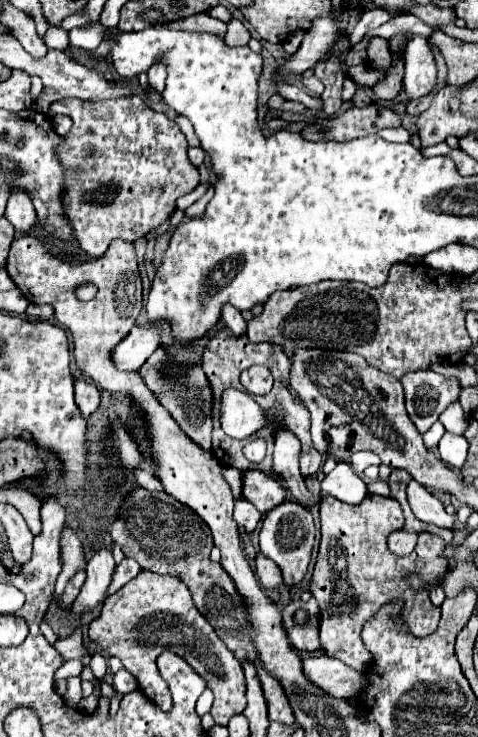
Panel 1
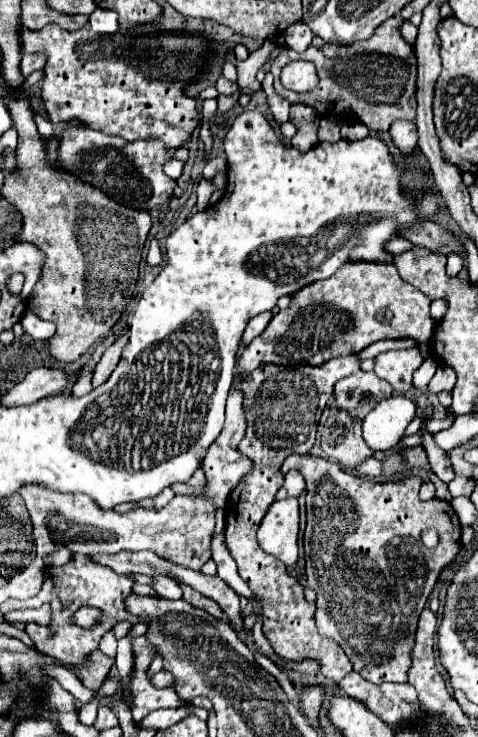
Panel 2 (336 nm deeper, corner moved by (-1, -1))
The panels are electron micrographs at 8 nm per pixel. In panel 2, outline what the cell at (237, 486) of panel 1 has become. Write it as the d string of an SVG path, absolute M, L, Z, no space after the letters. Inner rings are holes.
M291 455L283 461L281 473L297 469L307 481L307 529L305 529L305 571L307 587L317 593L317 629L323 637L337 641L353 663L353 669L373 683L407 681L407 669L411 665L411 637L415 637L415 625L419 613L425 609L441 571L451 565L461 545L461 525L453 507L447 501L433 499L421 501L419 487L423 485L419 475L409 475L399 481L373 481L353 475L341 465L321 457L297 457ZM437 529L439 545L427 549L421 541L421 531Z

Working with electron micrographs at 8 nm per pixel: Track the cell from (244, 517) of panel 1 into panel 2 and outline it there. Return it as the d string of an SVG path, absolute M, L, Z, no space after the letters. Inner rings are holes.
M347 355L335 357L319 367L283 367L263 363L259 369L245 375L241 381L241 391L243 409L247 415L247 433L241 441L241 453L255 461L255 469L239 483L237 489L231 491L225 511L225 545L231 557L237 561L241 579L263 603L263 633L271 641L275 653L289 661L317 659L323 665L323 675L333 681L339 681L351 673L353 663L345 651L335 645L335 641L317 633L313 619L315 603L305 601L299 581L287 575L285 565L279 559L261 551L255 535L269 505L275 501L277 489L281 487L281 463L289 455L307 455L311 451L315 445L317 423L327 401L331 399L335 381L359 369L361 359L357 355Z

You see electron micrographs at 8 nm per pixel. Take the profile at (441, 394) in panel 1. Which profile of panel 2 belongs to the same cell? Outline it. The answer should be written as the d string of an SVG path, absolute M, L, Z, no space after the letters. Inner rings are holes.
M417 347L405 351L385 351L377 355L375 373L389 381L397 393L407 393L413 389L413 373L423 363Z

